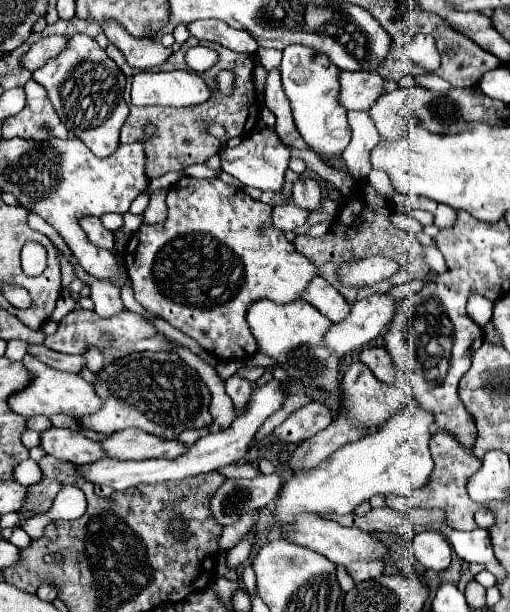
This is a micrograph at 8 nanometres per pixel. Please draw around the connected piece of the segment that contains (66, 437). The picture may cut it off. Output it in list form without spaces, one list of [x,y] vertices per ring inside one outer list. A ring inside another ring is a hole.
[[[50,428],[42,432],[42,448],[46,454],[68,460],[74,464],[94,464],[106,458],[106,452],[100,442],[86,438],[82,432],[68,430],[68,428]]]

